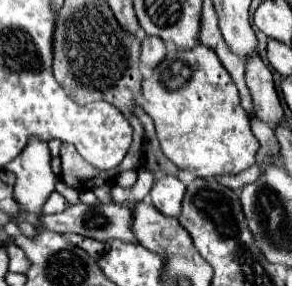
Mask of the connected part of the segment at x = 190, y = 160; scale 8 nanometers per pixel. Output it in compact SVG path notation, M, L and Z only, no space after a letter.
M197 45L191 51L171 49L159 67L155 67L153 75L143 81L141 107L155 123L163 155L179 169L191 169L197 177L217 177L239 173L257 161L257 151L261 145L251 133L249 117L239 101L239 91L233 79L229 79L225 67L221 67L217 55L213 55L213 49L205 45Z

